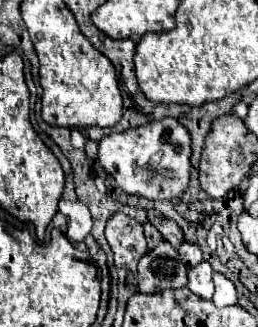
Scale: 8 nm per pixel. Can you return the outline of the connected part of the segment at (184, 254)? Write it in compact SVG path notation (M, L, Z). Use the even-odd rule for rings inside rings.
M184 242L178 252L180 252L180 260L182 260L188 268L192 268L192 266L196 266L196 264L202 262L202 250L200 250L200 246L196 246L196 244Z

